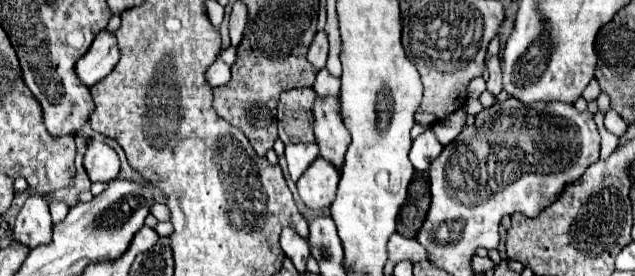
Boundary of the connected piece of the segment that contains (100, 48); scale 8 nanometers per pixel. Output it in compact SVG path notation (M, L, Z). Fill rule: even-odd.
M102 30L94 38L88 52L78 60L76 74L86 88L92 88L114 70L114 66L118 64L118 58L120 58L120 52L118 52L114 34Z

